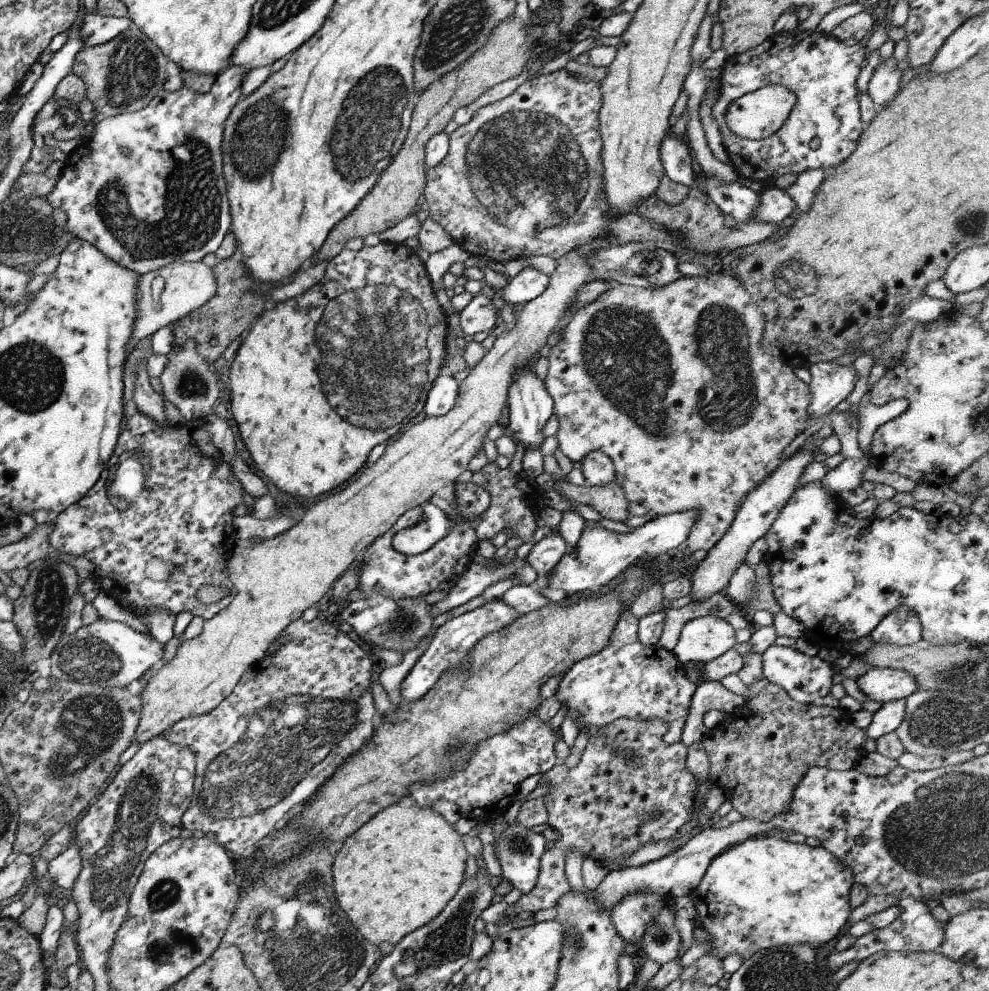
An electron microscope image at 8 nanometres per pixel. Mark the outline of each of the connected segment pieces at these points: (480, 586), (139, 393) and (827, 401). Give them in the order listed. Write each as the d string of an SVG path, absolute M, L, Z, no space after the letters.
M514 558L510 566L503 566L499 559L496 561L496 568L481 568L469 562L465 570L453 581L452 589L446 596L430 606L430 616L434 618L442 612L447 612L460 604L465 604L467 600L479 596L484 588L497 580L502 580L505 576L513 576L516 568L523 568L526 564L524 559Z
M140 361L136 370L132 400L137 412L149 417L157 423L157 426L165 427L167 421L163 416L163 400L159 393L155 393L149 385L149 377L145 371L145 361Z
M823 361L808 366L810 380L808 389L810 403L808 406L808 424L811 418L823 416L835 407L853 390L857 374L852 365L841 365Z

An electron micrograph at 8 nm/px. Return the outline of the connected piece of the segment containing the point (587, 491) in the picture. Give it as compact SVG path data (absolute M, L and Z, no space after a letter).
M565 478L557 484L561 486L565 498L591 506L602 518L624 522L629 516L623 489L615 478L601 486L574 485Z

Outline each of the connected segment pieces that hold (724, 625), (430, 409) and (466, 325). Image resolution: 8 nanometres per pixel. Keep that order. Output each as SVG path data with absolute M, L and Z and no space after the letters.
M705 615L687 621L677 643L670 651L680 664L695 663L699 667L733 648L735 631L724 619Z
M441 371L431 383L423 401L422 411L427 417L438 417L452 408L458 393L458 382Z
M485 294L473 296L468 305L458 313L459 326L463 336L473 336L477 332L487 332L494 328L495 318L499 315L498 302Z

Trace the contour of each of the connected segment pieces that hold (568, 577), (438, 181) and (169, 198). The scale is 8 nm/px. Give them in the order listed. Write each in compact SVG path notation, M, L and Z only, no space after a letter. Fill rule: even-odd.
M694 510L682 513L669 513L645 521L631 532L617 533L584 520L584 529L573 545L572 551L566 551L546 575L549 588L563 590L567 598L575 593L597 591L617 578L628 565L633 565L637 559L643 557L654 558L661 554L677 553L688 537L694 523Z
M559 67L556 71L543 76L537 76L531 80L524 81L517 86L511 94L500 100L491 102L471 115L470 120L460 125L448 135L448 151L445 156L431 168L425 171L425 184L422 188L421 200L427 203L427 212L431 220L441 225L441 228L457 243L465 252L477 257L485 256L488 260L504 263L514 258L527 258L529 256L545 255L555 260L573 249L579 249L589 245L598 239L608 239L611 244L622 245L631 241L651 241L654 244L673 247L675 244L681 246L678 236L668 233L662 225L643 220L637 213L631 211L626 216L613 215L608 217L610 208L606 203L604 193L603 165L600 157L602 140L600 137L600 126L598 123L598 110L601 106L601 93L597 83L593 81L579 82L569 76L564 69Z
M227 67L221 74L215 76L214 83L205 94L193 92L183 86L173 91L166 91L161 88L141 110L130 113L122 112L112 117L98 117L95 120L96 124L92 136L81 140L75 148L67 151L63 161L62 173L55 181L51 192L44 197L29 198L27 208L35 210L35 212L39 210L41 204L49 205L53 209L60 208L66 214L65 228L73 237L86 240L97 248L99 252L105 253L106 257L123 264L123 266L132 267L140 271L146 269L155 271L175 261L201 261L205 254L208 252L214 253L217 250L223 235L230 230L231 217L222 173L222 132L225 119L240 94L239 84L241 84L244 74L248 72L241 67ZM121 146L129 150L129 156L122 156L119 153Z

